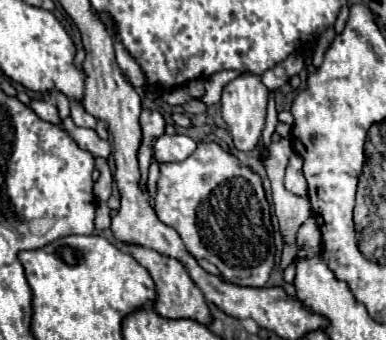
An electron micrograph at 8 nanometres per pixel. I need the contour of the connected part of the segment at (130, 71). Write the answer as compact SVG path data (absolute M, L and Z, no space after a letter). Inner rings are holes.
M114 41L115 59L121 68L125 77L135 87L140 88L145 85L145 77L136 61L130 57L130 54L124 49L121 41Z

